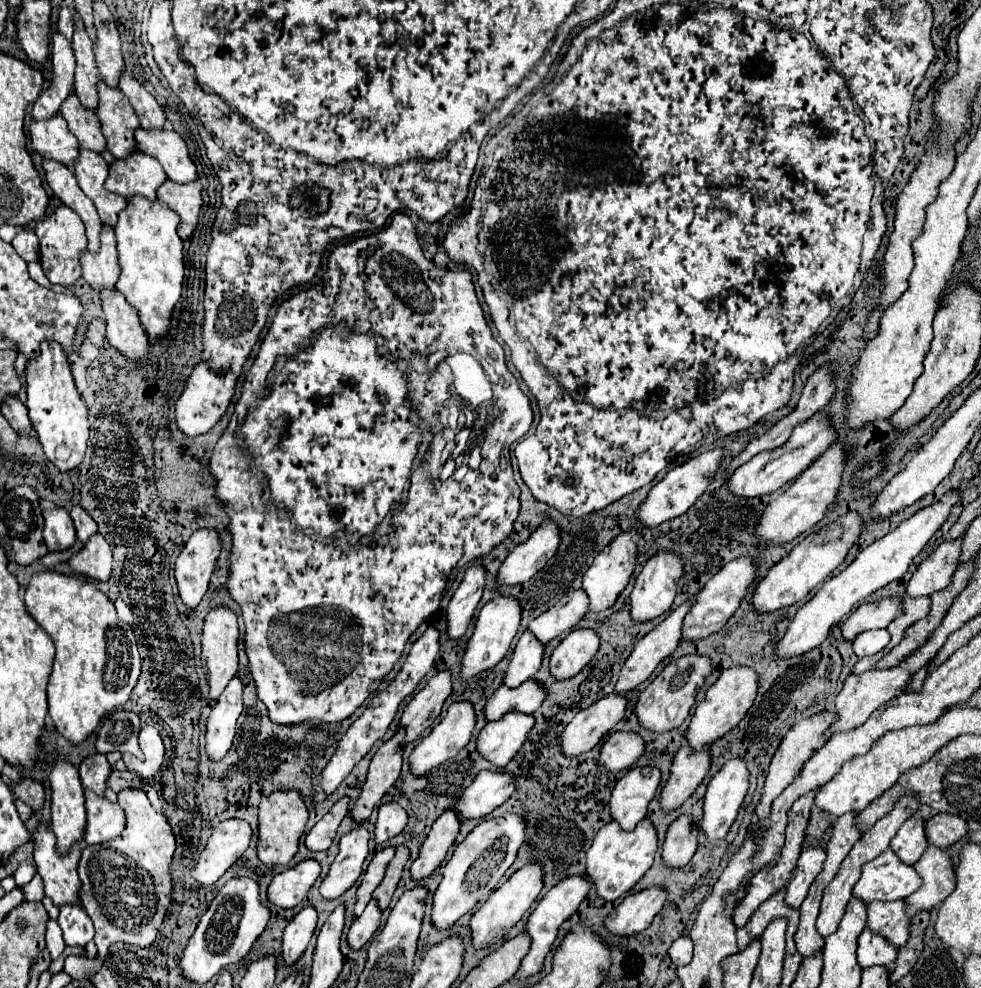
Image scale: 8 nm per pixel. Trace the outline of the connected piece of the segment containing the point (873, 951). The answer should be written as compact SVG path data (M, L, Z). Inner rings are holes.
M866 928L858 938L858 964L862 968L876 966L876 964L892 964L896 960L898 948L878 932Z

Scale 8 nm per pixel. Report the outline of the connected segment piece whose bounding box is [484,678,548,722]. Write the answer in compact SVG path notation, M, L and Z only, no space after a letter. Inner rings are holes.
M534 678L526 680L518 688L500 686L488 698L486 708L484 708L484 714L486 714L488 722L500 720L510 710L518 710L518 712L526 712L526 714L536 712L544 704L544 700L548 698L548 692L544 688L546 686L540 684L540 682L536 682Z

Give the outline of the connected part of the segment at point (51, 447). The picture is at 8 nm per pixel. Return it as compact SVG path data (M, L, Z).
M44 344L40 358L30 360L26 366L26 408L30 412L30 422L40 436L40 444L48 460L62 472L78 468L84 460L90 428L86 418L86 406L74 386L70 364L60 348L60 344Z

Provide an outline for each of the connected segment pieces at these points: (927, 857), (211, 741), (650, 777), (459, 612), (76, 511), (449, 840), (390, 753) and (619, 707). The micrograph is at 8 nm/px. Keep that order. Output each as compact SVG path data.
M928 844L914 868L922 876L922 886L908 896L910 916L914 916L918 910L932 910L936 904L944 902L952 894L956 882L950 854L934 844Z
M234 676L226 690L220 694L208 724L206 724L206 752L212 760L224 758L236 736L236 720L242 714L244 684L240 676Z
M656 766L628 770L612 790L610 812L624 830L632 830L644 816L660 788L662 772Z
M472 564L466 574L464 574L464 580L462 584L458 586L456 594L452 596L450 604L448 604L448 634L450 638L460 638L472 616L474 616L474 610L484 594L484 586L486 586L486 568L480 566L480 564Z
M74 506L72 510L70 510L70 516L72 516L72 520L74 520L74 526L76 526L76 536L78 536L78 540L80 542L88 542L88 538L90 536L94 536L96 534L96 522L80 508L80 506Z
M450 808L444 810L440 818L434 822L426 842L422 844L418 860L414 860L410 866L414 880L424 880L442 864L442 860L448 854L448 848L454 844L458 836L458 830L460 830L460 818L456 810Z
M404 728L396 730L396 734L388 742L384 742L374 754L362 794L352 808L352 818L356 822L370 818L374 806L398 780L400 770L402 770L402 756L404 756L402 740L404 740Z
M614 692L600 698L590 708L580 710L564 730L562 752L566 756L578 756L594 748L624 718L626 706L628 698Z

